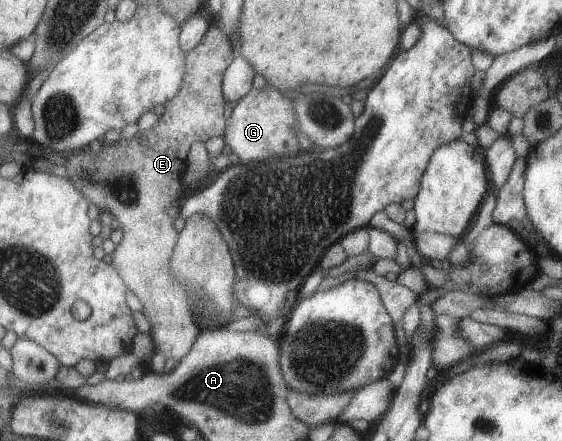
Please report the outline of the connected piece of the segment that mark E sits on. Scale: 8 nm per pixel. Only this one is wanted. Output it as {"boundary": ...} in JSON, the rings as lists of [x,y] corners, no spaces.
{"boundary":[[[210,19],[210,25],[202,40],[185,54],[185,69],[181,85],[175,96],[163,104],[164,112],[157,116],[154,126],[148,130],[137,130],[137,133],[129,139],[119,137],[111,144],[103,142],[99,153],[92,151],[88,145],[84,145],[65,158],[66,178],[74,183],[78,192],[90,204],[96,206],[100,212],[112,214],[112,218],[118,222],[122,237],[115,244],[111,264],[117,267],[121,278],[125,279],[126,286],[129,286],[130,292],[143,306],[143,315],[150,323],[149,333],[154,341],[155,350],[162,352],[166,358],[175,358],[177,362],[190,350],[201,329],[193,319],[193,312],[183,284],[169,269],[169,260],[177,241],[177,233],[172,225],[173,219],[166,213],[166,210],[168,206],[177,204],[180,200],[183,185],[181,180],[187,168],[186,150],[194,142],[204,143],[209,138],[223,136],[225,123],[222,110],[224,110],[225,100],[221,91],[221,78],[235,55],[227,36],[218,26],[218,20]]]}

